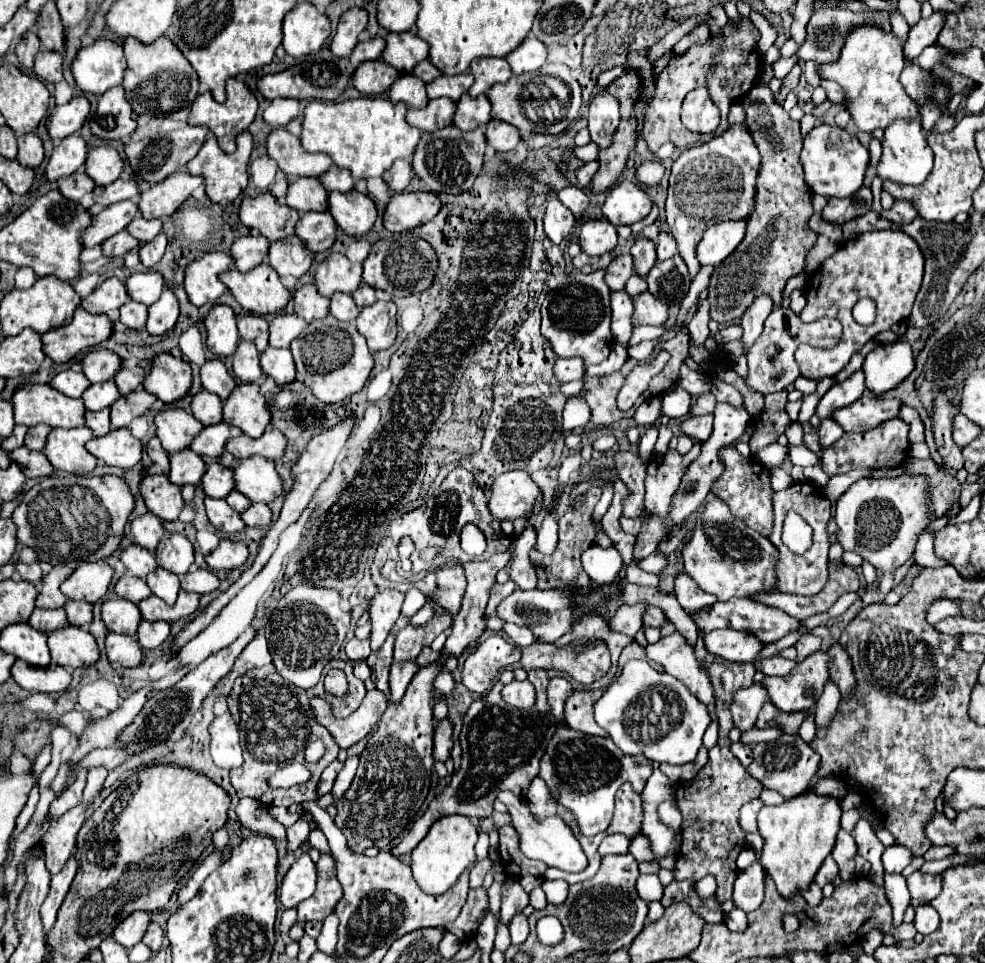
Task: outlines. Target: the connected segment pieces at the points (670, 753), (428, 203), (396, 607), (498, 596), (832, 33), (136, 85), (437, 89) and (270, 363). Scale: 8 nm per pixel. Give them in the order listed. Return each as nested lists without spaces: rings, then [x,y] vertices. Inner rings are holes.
[[[628,661],[620,677],[606,687],[594,703],[594,715],[612,741],[630,755],[646,755],[656,763],[682,765],[696,759],[702,737],[710,725],[708,709],[688,687],[668,673],[658,673],[648,661]]]
[[[416,191],[416,193],[398,193],[390,197],[384,211],[384,227],[388,231],[400,233],[410,231],[428,223],[438,211],[442,203],[434,193]]]
[[[382,589],[370,601],[370,623],[372,623],[372,651],[376,651],[384,641],[396,619],[400,617],[400,607],[404,601],[404,593],[396,589]]]
[[[508,581],[508,583],[504,583],[504,585],[494,583],[492,593],[490,593],[490,601],[488,601],[488,607],[486,607],[486,615],[494,615],[498,603],[500,603],[506,595],[510,595],[514,589],[516,589],[516,585],[514,585],[512,581]]]
[[[820,9],[820,11],[814,11],[810,21],[808,21],[808,27],[806,27],[806,39],[804,39],[804,43],[802,43],[802,47],[798,49],[796,55],[802,61],[814,61],[818,65],[834,63],[834,59],[838,59],[838,55],[842,51],[844,37],[852,31],[852,27],[862,27],[862,23],[876,25],[880,31],[886,31],[886,33],[892,31],[888,13],[870,13],[868,15],[868,13],[852,13],[848,9]]]
[[[168,37],[156,39],[150,45],[142,45],[136,39],[124,39],[122,49],[128,65],[122,87],[136,115],[166,117],[178,109],[192,105],[198,95],[198,75]]]
[[[466,71],[462,75],[440,75],[438,79],[434,79],[432,83],[426,85],[426,93],[428,99],[436,99],[436,97],[450,97],[452,101],[458,101],[462,93],[466,93],[470,89],[470,85],[474,83],[474,77]]]
[[[268,347],[260,355],[260,367],[280,387],[294,381],[294,375],[296,375],[296,367],[294,367],[294,359],[292,359],[290,349],[272,349],[272,347]]]

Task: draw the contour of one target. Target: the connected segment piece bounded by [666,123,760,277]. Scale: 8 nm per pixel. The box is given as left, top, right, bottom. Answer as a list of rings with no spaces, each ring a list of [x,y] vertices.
[[[746,123],[732,125],[726,133],[716,135],[708,143],[684,149],[674,161],[666,199],[666,223],[688,265],[690,277],[700,269],[696,261],[698,239],[702,239],[702,233],[710,223],[718,223],[714,215],[736,215],[736,219],[746,219],[754,209],[758,167],[760,153]]]

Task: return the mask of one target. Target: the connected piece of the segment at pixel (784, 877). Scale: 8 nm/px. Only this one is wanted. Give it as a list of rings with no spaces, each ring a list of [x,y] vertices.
[[[804,791],[794,799],[786,799],[778,807],[762,807],[758,815],[758,829],[764,837],[764,849],[760,853],[760,865],[774,879],[778,891],[784,897],[806,889],[812,883],[814,873],[822,861],[830,855],[836,835],[840,831],[840,801],[828,795],[814,795]]]

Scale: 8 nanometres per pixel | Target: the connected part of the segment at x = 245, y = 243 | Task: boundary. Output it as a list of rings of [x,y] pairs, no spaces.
[[[244,235],[238,237],[230,247],[230,257],[234,259],[234,265],[238,271],[250,271],[252,267],[266,261],[268,255],[268,239],[266,237],[252,237]]]

